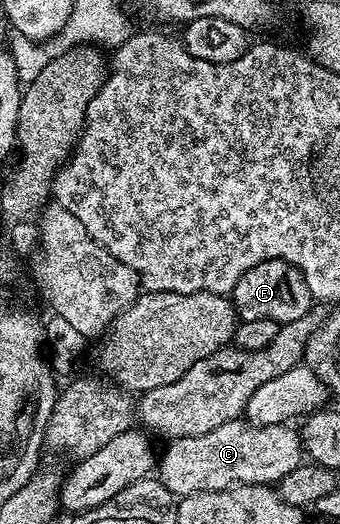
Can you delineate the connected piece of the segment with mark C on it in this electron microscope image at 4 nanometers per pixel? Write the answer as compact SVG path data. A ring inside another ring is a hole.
M234 421L219 425L219 429L211 429L211 433L203 433L199 437L174 439L168 444L165 456L160 456L159 482L170 496L184 497L200 495L204 491L227 491L234 485L276 485L285 474L291 473L302 462L303 451L299 446L298 434L288 431L288 426L251 427Z

